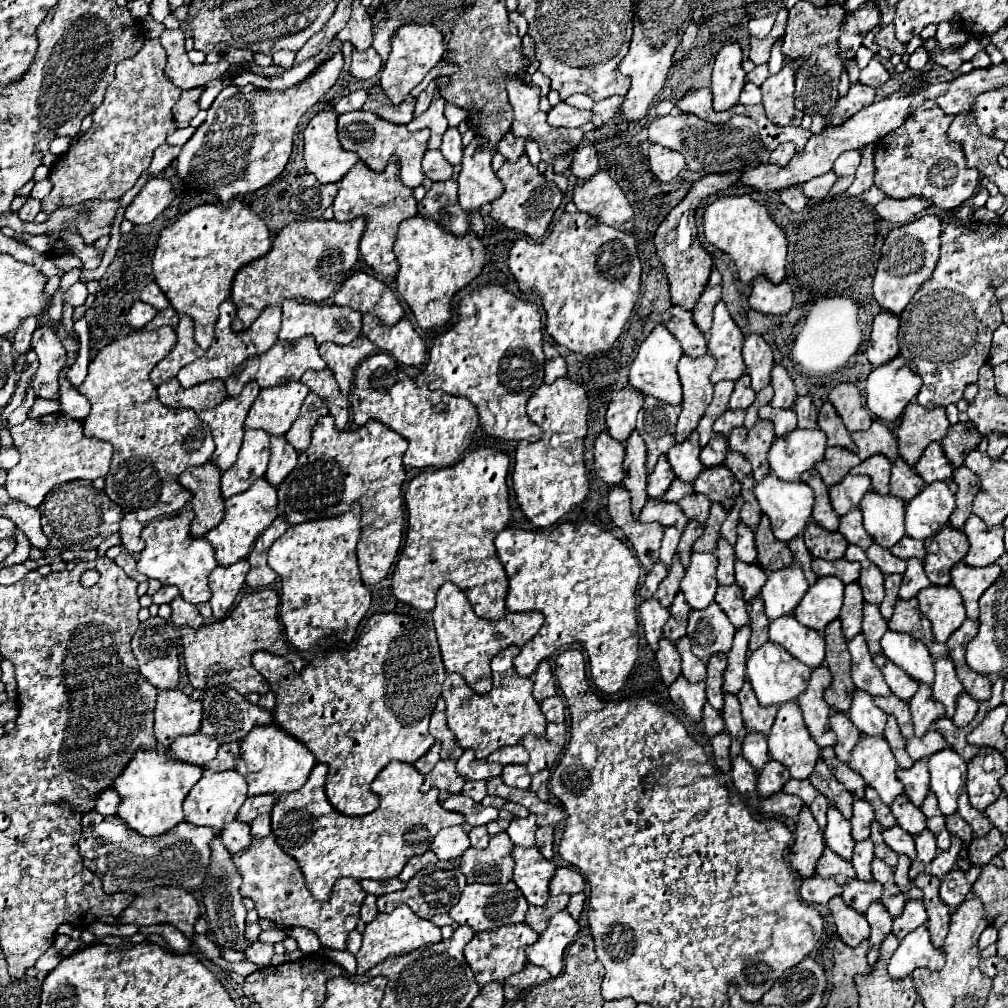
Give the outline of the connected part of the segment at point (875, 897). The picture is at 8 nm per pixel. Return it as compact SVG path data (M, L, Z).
M852 879L848 885L844 885L844 893L842 899L846 905L850 905L852 909L856 909L858 913L866 913L866 909L874 903L880 901L882 897L882 887L876 881L860 881L860 879Z

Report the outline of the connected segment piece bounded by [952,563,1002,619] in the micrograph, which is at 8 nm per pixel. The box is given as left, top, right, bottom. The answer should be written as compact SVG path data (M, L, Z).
M958 563L952 569L952 585L960 591L964 599L968 619L978 619L978 599L1000 575L1002 575L1000 565L988 565L976 569L968 567L966 563Z

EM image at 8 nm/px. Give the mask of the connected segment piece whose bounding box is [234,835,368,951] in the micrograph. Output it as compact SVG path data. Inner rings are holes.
M274 837L254 839L244 851L234 855L234 863L244 879L240 893L244 897L250 897L256 905L256 911L262 919L274 921L278 927L306 927L312 933L318 935L322 947L346 951L346 937L352 929L356 929L356 923L360 919L360 907L366 899L366 891L360 887L360 883L352 877L342 877L334 889L328 901L318 901L306 887L304 875L294 863L292 857L288 857Z

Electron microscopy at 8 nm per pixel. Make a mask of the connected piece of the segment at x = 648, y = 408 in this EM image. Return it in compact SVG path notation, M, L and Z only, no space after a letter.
M644 397L644 407L638 413L638 425L636 431L646 443L648 449L648 473L654 471L656 461L660 455L666 455L672 445L676 445L674 433L676 433L676 419L680 415L680 405L668 405L660 403L660 399Z

